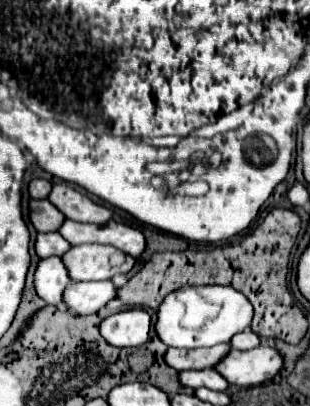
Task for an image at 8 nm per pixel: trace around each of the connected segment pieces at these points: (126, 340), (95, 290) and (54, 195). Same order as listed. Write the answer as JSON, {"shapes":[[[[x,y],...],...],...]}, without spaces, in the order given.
{"shapes":[[[[127,309],[109,315],[101,321],[99,331],[109,345],[115,347],[139,347],[149,339],[151,317],[145,309]]],[[[93,281],[93,283],[69,283],[65,289],[63,303],[73,315],[91,315],[105,307],[117,289],[111,281]]],[[[65,183],[53,185],[49,197],[47,197],[67,219],[81,221],[81,223],[97,223],[103,225],[111,219],[111,209],[105,205],[93,203],[89,197],[83,197],[79,191],[71,189]]]]}

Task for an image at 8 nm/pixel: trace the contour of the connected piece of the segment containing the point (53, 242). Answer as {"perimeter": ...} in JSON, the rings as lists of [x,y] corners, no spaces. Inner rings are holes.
{"perimeter":[[[55,231],[55,233],[37,233],[37,239],[35,239],[35,251],[41,259],[45,257],[51,257],[51,255],[57,255],[61,257],[63,253],[67,253],[71,249],[71,245]]]}

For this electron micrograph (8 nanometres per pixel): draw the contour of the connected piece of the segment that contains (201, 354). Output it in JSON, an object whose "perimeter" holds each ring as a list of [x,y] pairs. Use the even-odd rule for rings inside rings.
{"perimeter":[[[229,343],[215,345],[213,349],[167,349],[163,359],[175,371],[207,369],[213,367],[229,349],[231,349]]]}

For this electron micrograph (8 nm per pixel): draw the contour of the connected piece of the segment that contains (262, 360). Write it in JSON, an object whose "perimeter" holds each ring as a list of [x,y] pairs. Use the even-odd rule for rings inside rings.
{"perimeter":[[[259,345],[249,351],[231,349],[231,353],[225,355],[213,369],[217,369],[217,373],[221,373],[229,385],[253,387],[277,375],[281,365],[283,359],[275,349]]]}

